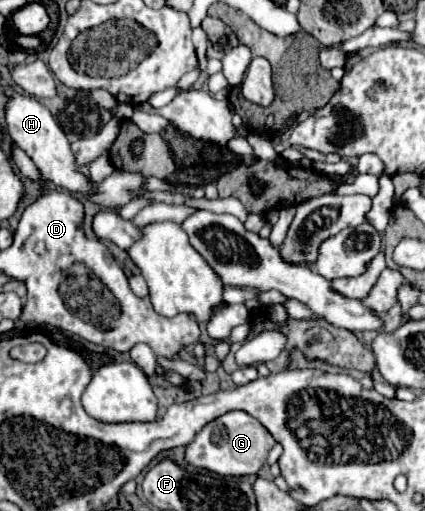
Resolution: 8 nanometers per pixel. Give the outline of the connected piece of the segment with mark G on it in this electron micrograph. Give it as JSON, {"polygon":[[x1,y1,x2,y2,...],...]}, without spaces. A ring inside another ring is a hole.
{"polygon":[[233,410,209,422,201,432,197,432,195,440,187,444,185,458,197,468,205,468,221,476,247,476,259,472,259,468,267,462,267,454,273,444,273,436,259,420,255,420,247,412]]}

